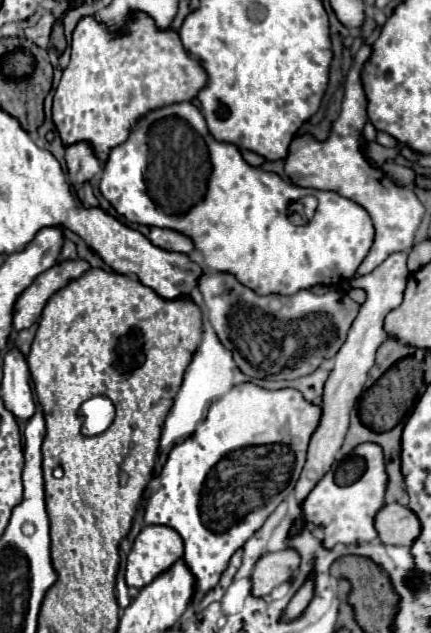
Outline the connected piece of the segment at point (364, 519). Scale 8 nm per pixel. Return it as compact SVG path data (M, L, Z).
M375 443L359 445L353 451L353 455L333 463L331 471L313 487L313 491L307 495L307 499L301 505L301 515L291 523L289 535L291 537L299 535L305 523L311 523L323 529L325 549L333 549L339 543L359 545L373 541L377 537L377 531L373 527L373 517L383 507L385 485L387 485L387 473L383 465L383 451Z

